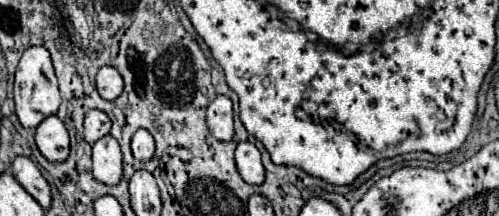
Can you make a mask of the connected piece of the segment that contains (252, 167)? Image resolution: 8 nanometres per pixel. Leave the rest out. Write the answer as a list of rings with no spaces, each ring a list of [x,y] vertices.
[[[243,141],[237,145],[235,163],[237,163],[237,169],[239,169],[245,183],[261,185],[265,181],[265,169],[261,163],[261,153],[253,143]]]

